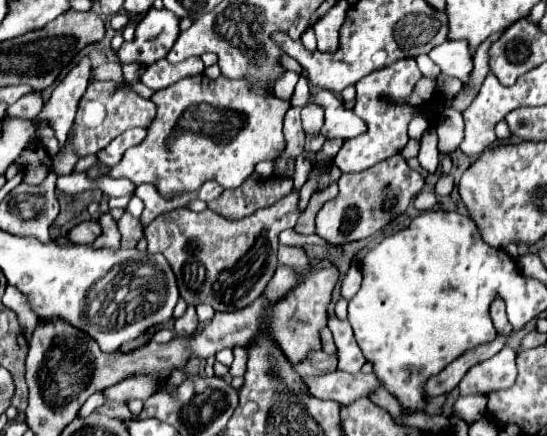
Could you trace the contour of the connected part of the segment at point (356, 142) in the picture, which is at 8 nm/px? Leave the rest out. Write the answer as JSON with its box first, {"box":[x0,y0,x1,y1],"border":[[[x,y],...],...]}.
{"box":[335,59,421,173],"border":[[[401,59],[385,69],[379,69],[375,73],[369,73],[367,77],[363,77],[357,85],[357,105],[355,105],[355,115],[359,115],[365,123],[367,123],[367,133],[355,137],[355,139],[347,139],[345,145],[339,149],[339,153],[335,155],[335,165],[341,169],[341,173],[357,173],[363,171],[367,167],[373,167],[379,161],[385,161],[397,153],[401,153],[401,149],[407,145],[409,137],[407,137],[407,123],[409,119],[419,111],[415,107],[407,107],[407,105],[385,105],[379,101],[379,95],[391,95],[397,99],[405,99],[411,95],[415,83],[421,79],[421,71],[415,63],[415,59]]]}

